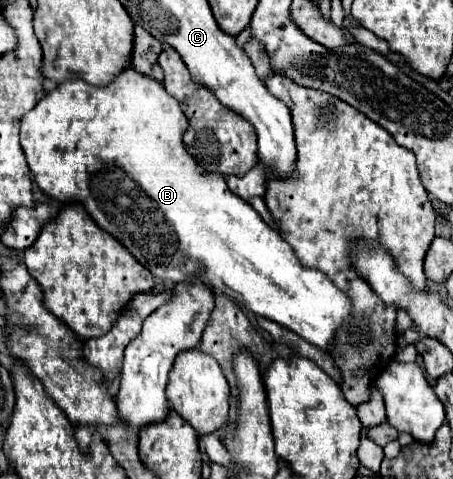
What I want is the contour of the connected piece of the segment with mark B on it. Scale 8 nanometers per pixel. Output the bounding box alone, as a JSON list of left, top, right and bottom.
[21,65,353,351]

